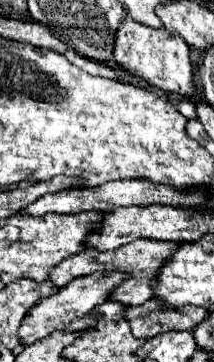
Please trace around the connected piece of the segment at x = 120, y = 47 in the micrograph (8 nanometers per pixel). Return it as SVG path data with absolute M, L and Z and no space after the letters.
M126 16L124 24L116 32L114 60L118 70L134 78L140 78L154 88L180 94L182 98L192 98L196 94L196 84L194 84L194 74L190 64L190 48L188 44L184 44L184 40L180 40L180 36L172 36L164 32L164 28L154 30Z

